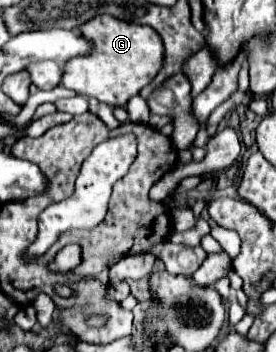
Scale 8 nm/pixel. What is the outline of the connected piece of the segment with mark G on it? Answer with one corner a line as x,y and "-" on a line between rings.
98,16
80,28
82,34
92,38
94,50
90,56
74,58
64,64
62,86
82,94
86,98
96,98
110,106
126,106
128,100
154,80
158,70
164,66
164,44
160,34
150,26
140,26
124,22
112,16

